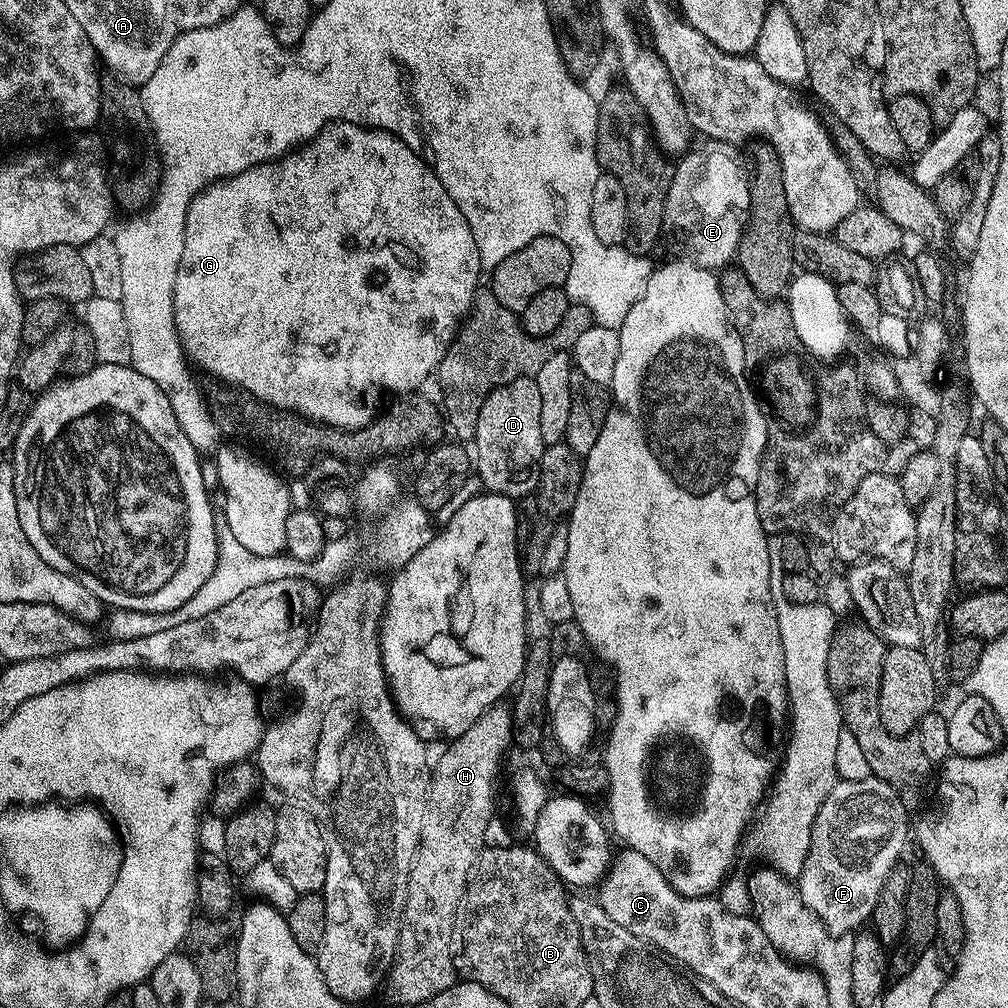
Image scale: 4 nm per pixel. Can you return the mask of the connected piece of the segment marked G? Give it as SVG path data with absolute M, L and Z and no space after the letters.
M338 120L327 124L315 138L287 156L242 170L242 174L231 176L229 180L217 181L190 202L182 262L178 266L178 278L174 278L176 333L191 363L201 364L210 375L220 379L217 381L238 382L239 387L256 395L263 404L297 412L321 424L361 428L376 419L376 403L383 388L400 392L396 394L411 393L408 392L411 388L418 387L431 372L433 375L439 369L481 287L480 275L482 269L474 234L462 210L458 210L454 198L450 198L446 186L423 156L388 132Z

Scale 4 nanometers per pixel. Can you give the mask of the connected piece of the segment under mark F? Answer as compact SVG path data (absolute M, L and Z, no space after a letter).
M870 775L864 781L837 779L834 790L822 802L822 810L814 818L814 830L810 838L810 854L798 877L802 902L818 914L820 921L835 936L846 936L863 929L871 921L872 911L882 891L887 876L897 867L900 851L910 840L909 809L902 806L898 794L886 782Z

